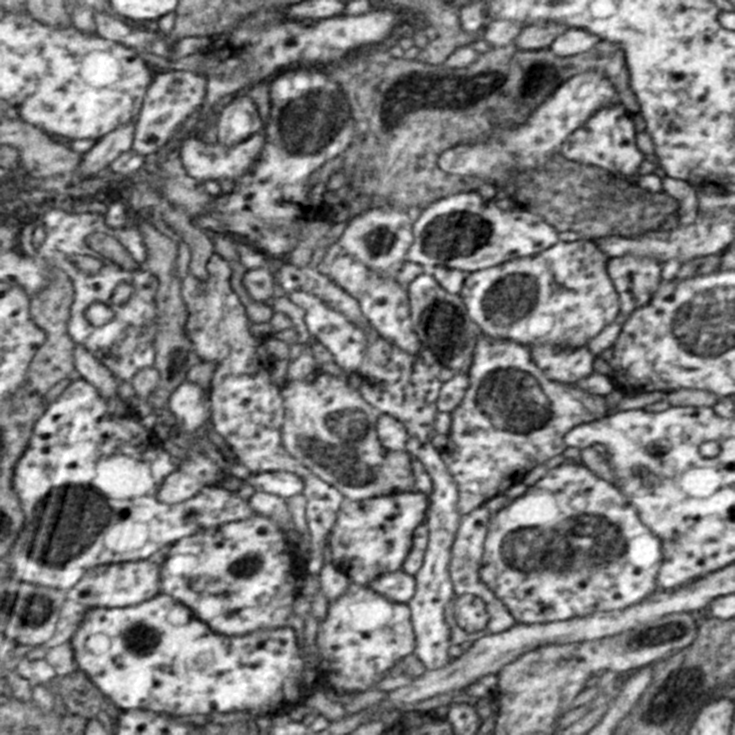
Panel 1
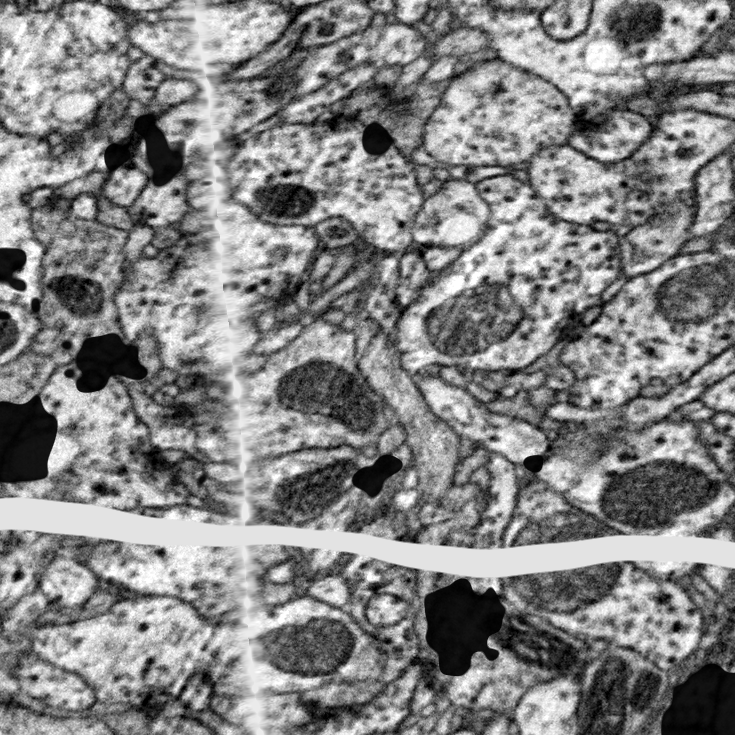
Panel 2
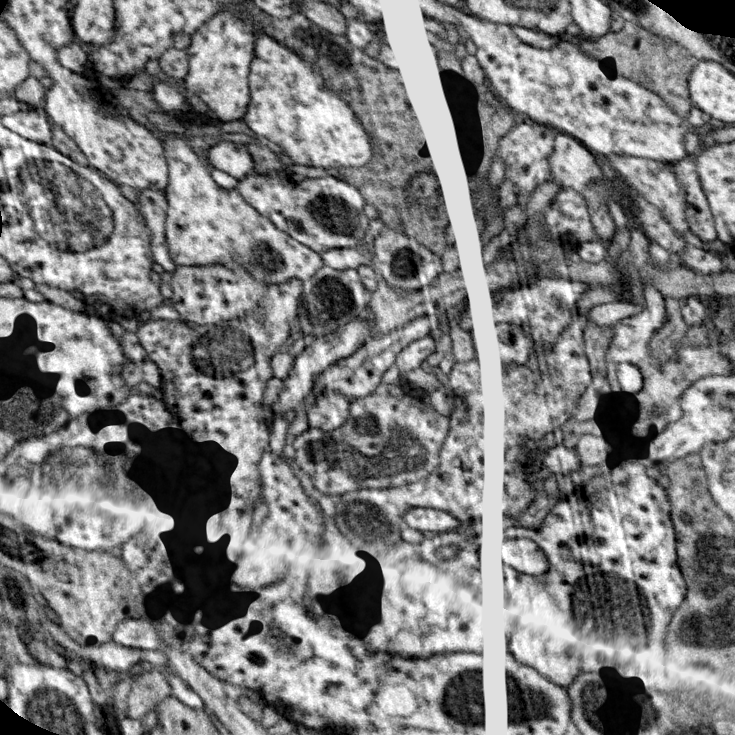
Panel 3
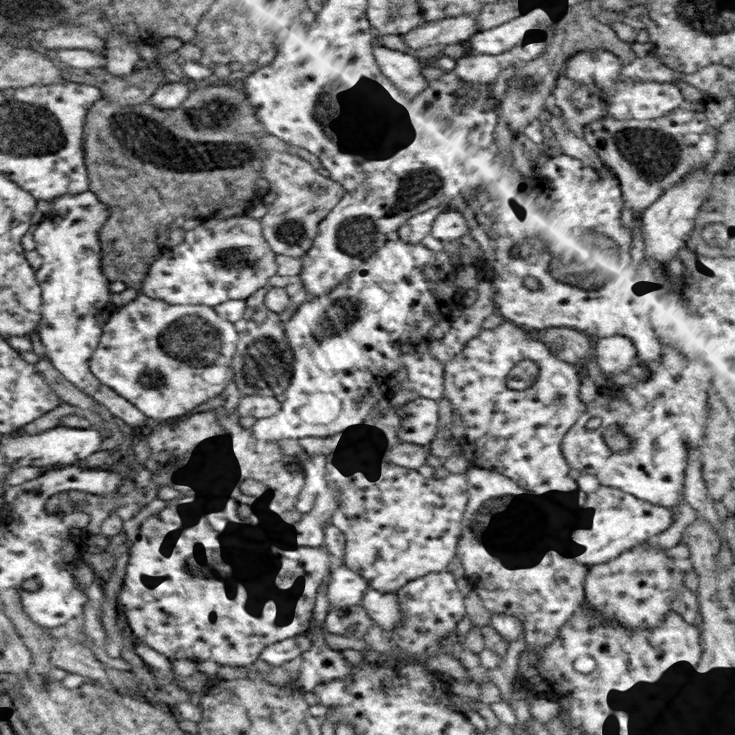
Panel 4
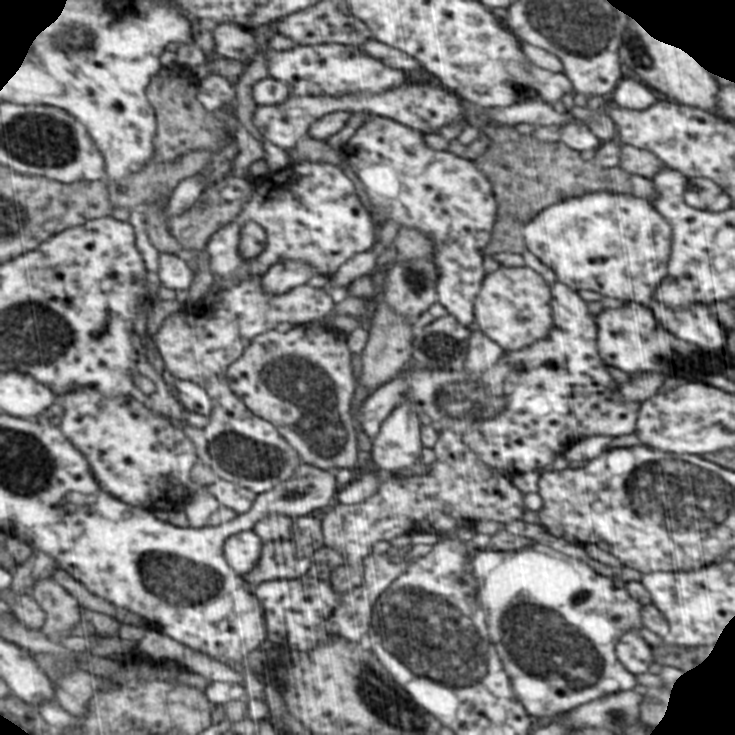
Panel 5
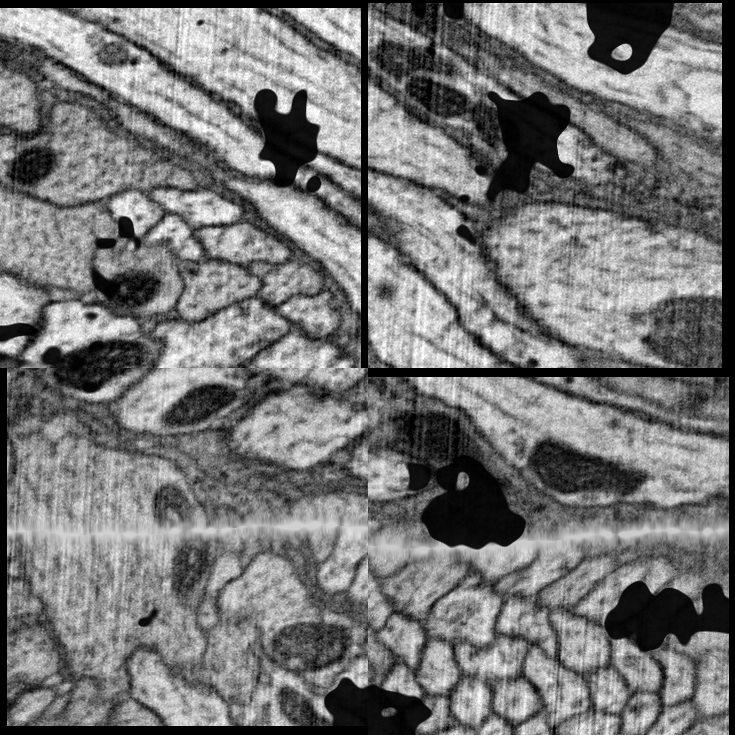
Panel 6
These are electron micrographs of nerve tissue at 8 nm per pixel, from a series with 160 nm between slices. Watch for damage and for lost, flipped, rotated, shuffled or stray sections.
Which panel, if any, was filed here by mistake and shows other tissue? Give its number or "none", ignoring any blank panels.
6

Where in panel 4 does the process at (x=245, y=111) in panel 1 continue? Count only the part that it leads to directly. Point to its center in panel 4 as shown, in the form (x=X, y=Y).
(x=405, y=72)

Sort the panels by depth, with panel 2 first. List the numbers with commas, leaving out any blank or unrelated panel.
2, 5, 3, 1, 4

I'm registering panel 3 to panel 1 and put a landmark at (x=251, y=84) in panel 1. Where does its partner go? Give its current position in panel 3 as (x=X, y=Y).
(x=592, y=142)

